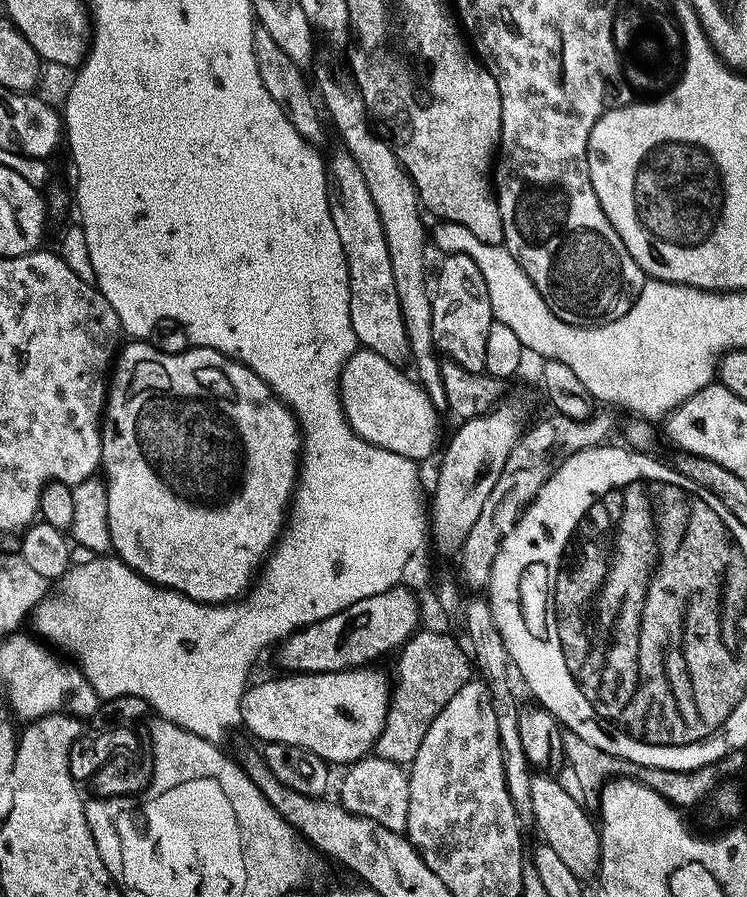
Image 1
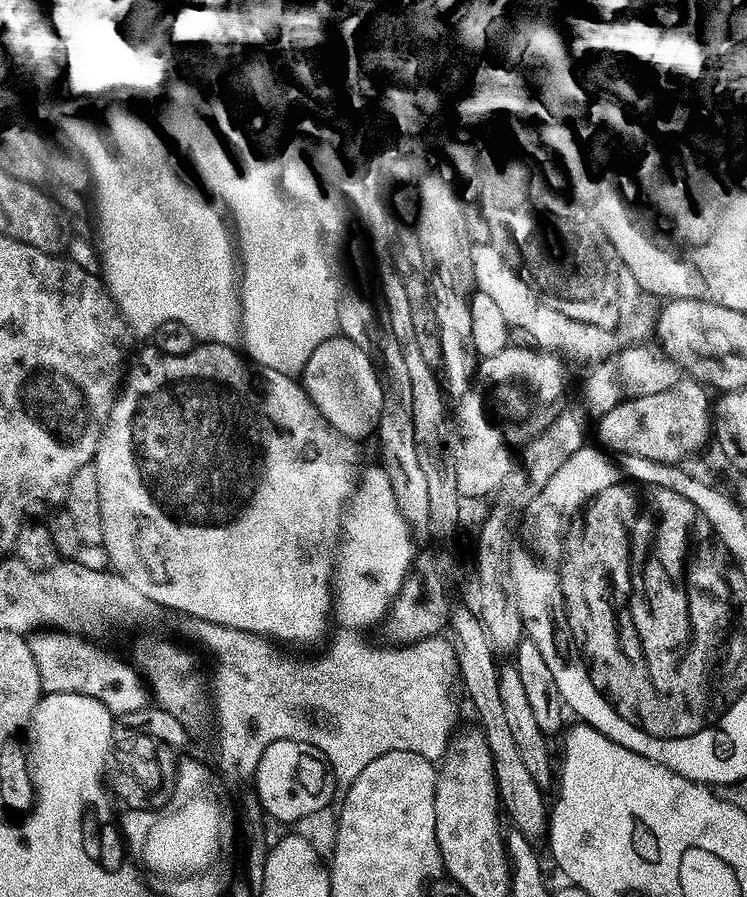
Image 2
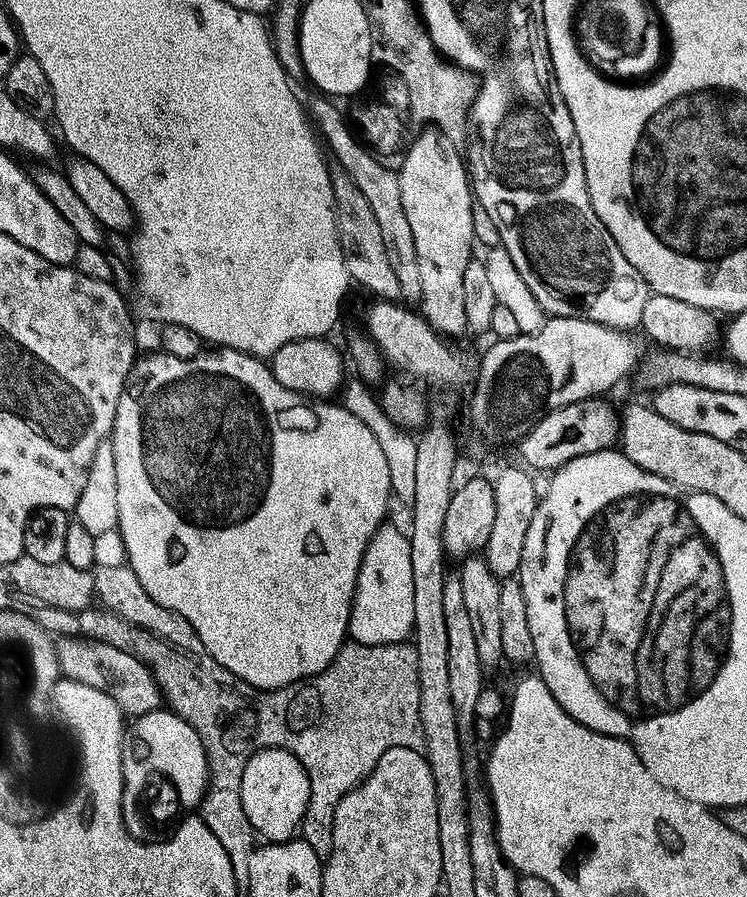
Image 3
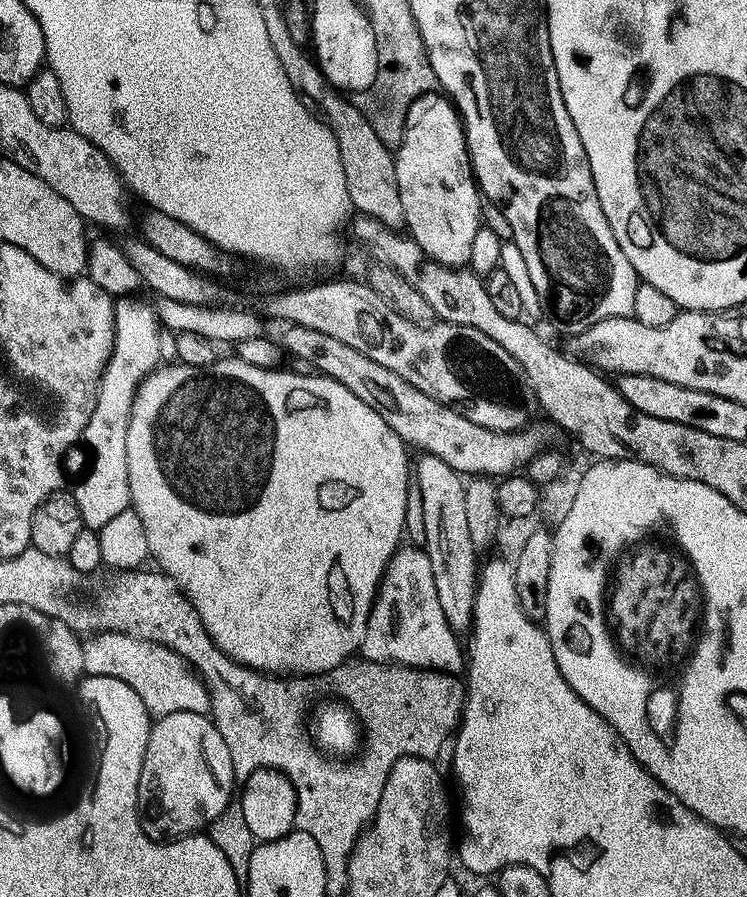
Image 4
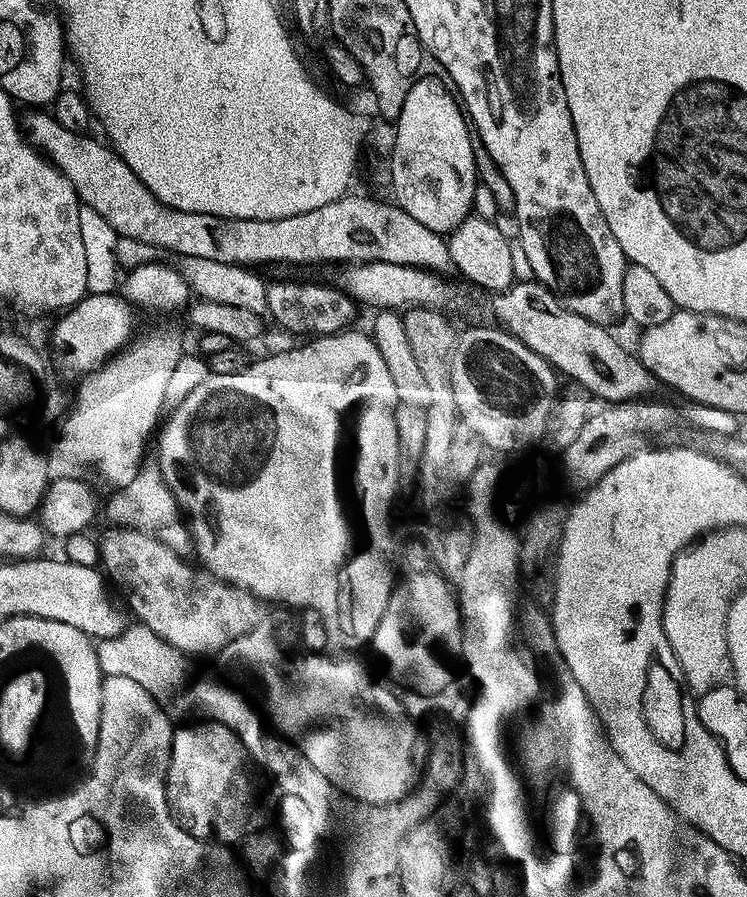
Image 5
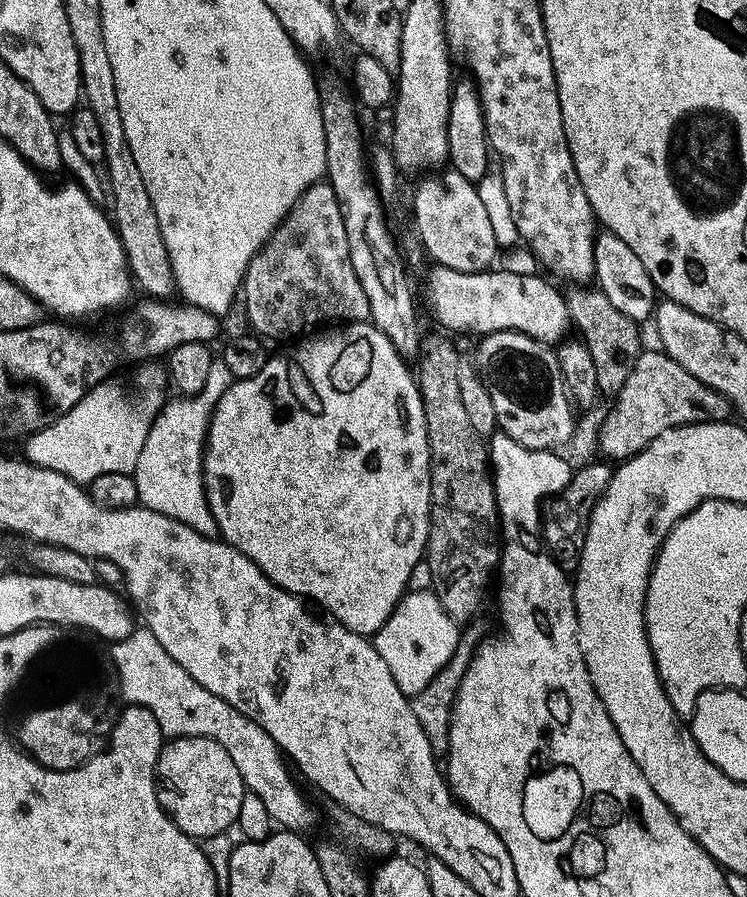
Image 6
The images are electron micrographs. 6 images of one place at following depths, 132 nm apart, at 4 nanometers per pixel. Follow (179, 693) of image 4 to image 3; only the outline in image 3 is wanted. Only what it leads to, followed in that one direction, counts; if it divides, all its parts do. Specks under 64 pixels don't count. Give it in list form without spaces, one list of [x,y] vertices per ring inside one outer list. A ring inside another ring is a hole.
[[[60,636],[55,643],[61,673],[67,679],[86,682],[86,686],[94,686],[94,690],[110,694],[110,698],[114,698],[129,717],[155,712],[161,707],[162,693],[156,679],[142,661],[134,658],[134,654],[126,654],[126,650],[118,650],[118,646],[87,636]]]

